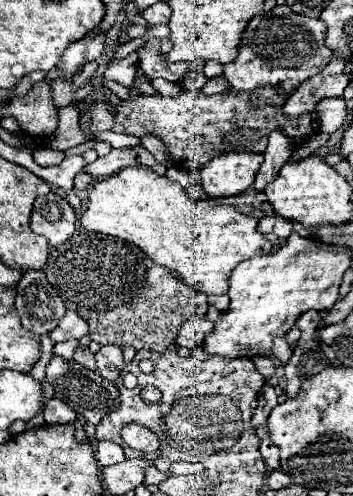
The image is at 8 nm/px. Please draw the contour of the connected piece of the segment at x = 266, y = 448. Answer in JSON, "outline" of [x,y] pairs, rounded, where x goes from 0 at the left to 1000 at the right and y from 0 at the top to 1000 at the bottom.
{"outline":[[[751,883],[739,891],[739,915],[745,915],[745,927],[762,940],[762,948],[785,948],[790,944],[790,907],[762,883]]]}

